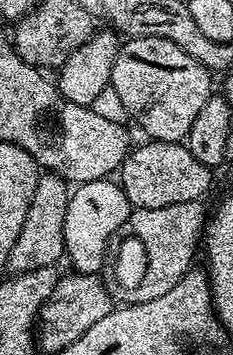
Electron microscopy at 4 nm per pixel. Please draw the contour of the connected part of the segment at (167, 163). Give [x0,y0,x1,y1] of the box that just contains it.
[117,139,212,209]

